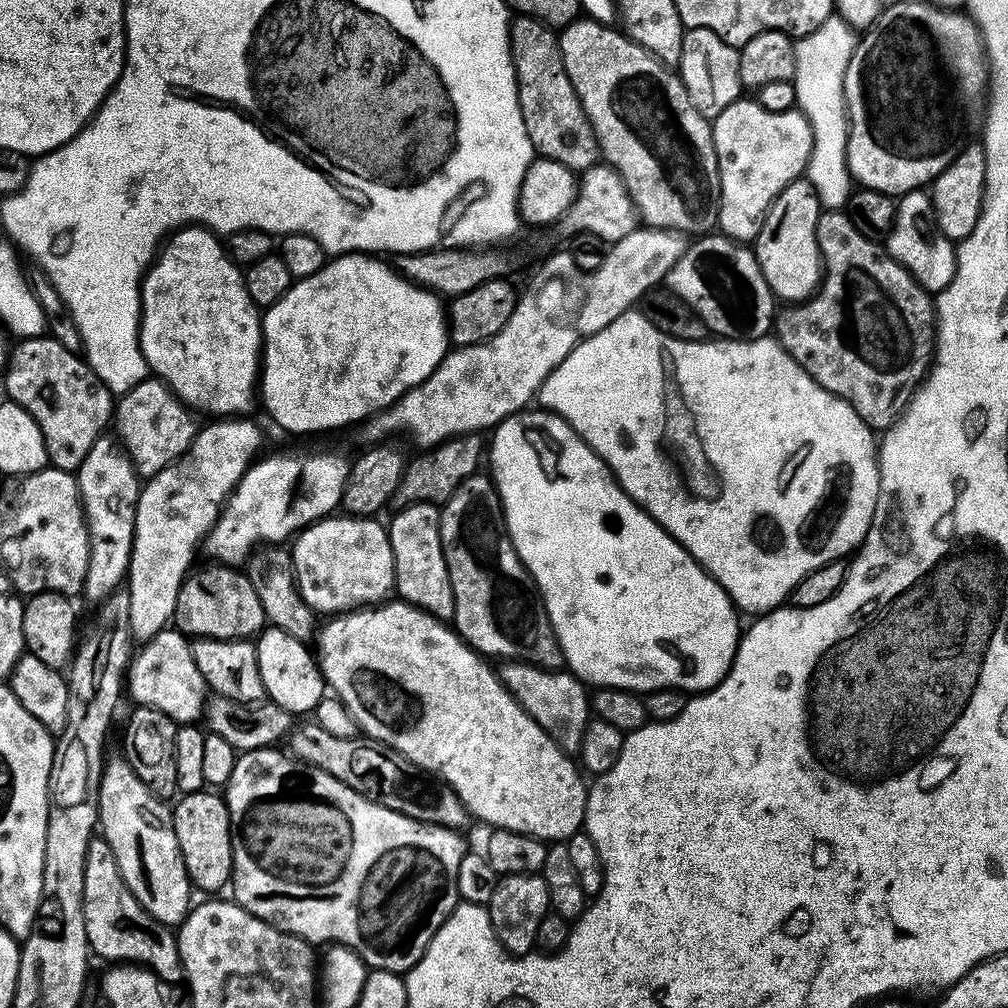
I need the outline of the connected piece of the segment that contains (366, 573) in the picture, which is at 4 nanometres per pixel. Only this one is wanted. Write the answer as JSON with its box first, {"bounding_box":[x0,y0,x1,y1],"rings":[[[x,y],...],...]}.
{"bounding_box":[291,514,396,608],"rings":[[[333,514],[316,521],[295,537],[297,552],[291,553],[292,562],[303,583],[304,580],[308,583],[306,596],[309,601],[321,600],[336,608],[340,600],[352,600],[356,596],[357,605],[379,606],[393,595],[396,587],[394,550],[387,527],[383,523],[380,525],[378,520]]]}

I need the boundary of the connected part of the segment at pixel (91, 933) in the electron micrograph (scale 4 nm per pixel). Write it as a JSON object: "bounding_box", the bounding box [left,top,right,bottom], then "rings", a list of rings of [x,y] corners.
{"bounding_box":[84,838,184,986],"rings":[[[103,838],[88,841],[84,871],[84,921],[89,949],[108,962],[148,968],[160,980],[176,986],[184,980],[182,958],[178,954],[175,931],[155,920],[126,886],[118,862]]]}

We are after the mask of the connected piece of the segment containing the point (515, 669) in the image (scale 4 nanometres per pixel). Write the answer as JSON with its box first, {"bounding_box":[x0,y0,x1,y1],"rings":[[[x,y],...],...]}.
{"bounding_box":[498,662,590,753],"rings":[[[504,662],[498,675],[504,689],[524,707],[527,714],[563,752],[579,753],[585,730],[590,721],[590,692],[583,680],[567,670],[549,670],[539,664]]]}

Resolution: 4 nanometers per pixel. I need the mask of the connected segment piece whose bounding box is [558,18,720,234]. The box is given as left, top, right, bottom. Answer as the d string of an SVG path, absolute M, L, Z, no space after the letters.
M577 18L572 24L559 29L558 39L560 41L560 53L562 62L566 66L566 74L582 102L582 110L586 110L586 118L596 135L596 141L600 147L600 156L603 163L613 168L621 176L622 182L632 200L632 207L637 217L649 228L665 228L667 232L679 232L689 234L708 234L717 227L716 219L720 209L720 179L718 178L718 158L714 154L714 138L712 137L712 125L710 120L703 117L695 109L690 94L683 84L679 75L671 67L665 66L659 60L649 54L642 46L638 46L627 34L612 28L603 28L601 21L596 18Z

